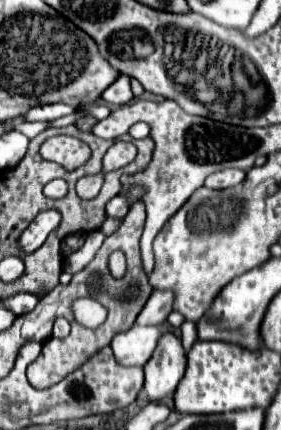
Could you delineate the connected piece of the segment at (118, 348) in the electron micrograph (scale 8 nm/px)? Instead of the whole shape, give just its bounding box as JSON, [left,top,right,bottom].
[110,324,162,366]

